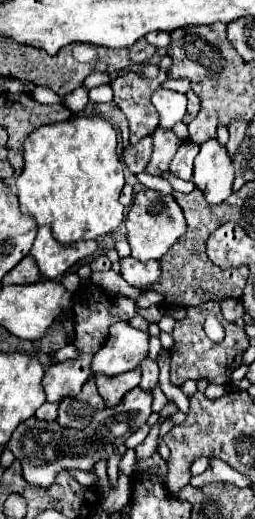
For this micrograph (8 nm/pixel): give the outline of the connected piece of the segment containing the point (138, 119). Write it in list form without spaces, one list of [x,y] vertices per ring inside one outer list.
[[[164,56],[158,66],[158,78],[146,78],[136,72],[126,72],[110,82],[114,90],[114,102],[126,114],[130,124],[130,146],[158,128],[158,114],[150,102],[150,96],[168,80],[170,58]]]

